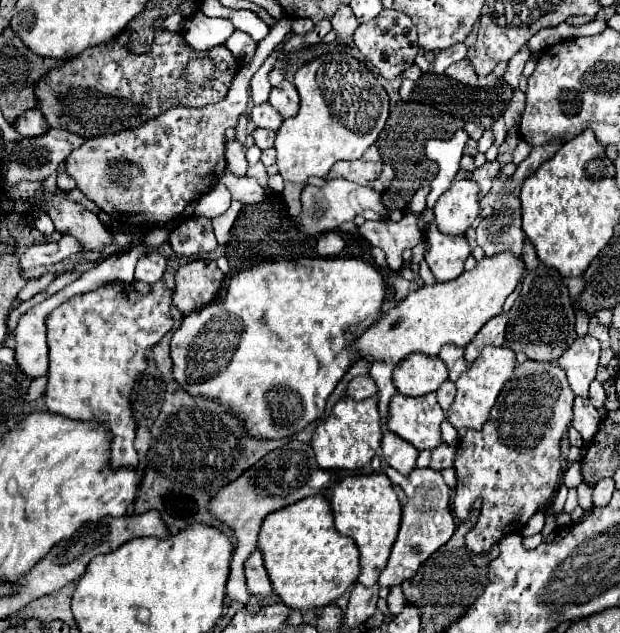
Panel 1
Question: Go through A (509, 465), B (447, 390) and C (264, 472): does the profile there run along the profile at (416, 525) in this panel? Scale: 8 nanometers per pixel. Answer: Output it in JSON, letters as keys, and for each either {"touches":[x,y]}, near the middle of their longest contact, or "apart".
{"A":{"touches":[450,502]},"B":"apart","C":"apart"}

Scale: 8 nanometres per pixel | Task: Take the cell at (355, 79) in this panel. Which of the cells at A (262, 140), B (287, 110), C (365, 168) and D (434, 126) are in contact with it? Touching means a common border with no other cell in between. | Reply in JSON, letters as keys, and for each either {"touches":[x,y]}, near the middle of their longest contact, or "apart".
{"A":{"touches":[274,139]},"B":{"touches":[299,102]},"C":{"touches":[349,159]},"D":{"touches":[384,125]}}

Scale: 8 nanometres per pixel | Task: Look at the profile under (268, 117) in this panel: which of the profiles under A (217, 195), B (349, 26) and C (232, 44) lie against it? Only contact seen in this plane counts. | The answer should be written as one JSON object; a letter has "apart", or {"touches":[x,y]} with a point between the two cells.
{"A":"apart","B":"apart","C":"apart"}

